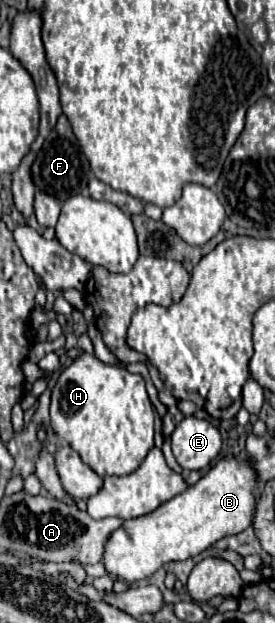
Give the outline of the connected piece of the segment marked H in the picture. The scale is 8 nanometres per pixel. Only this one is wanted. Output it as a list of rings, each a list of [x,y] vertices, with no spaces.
[[[81,353],[69,367],[65,367],[51,391],[51,429],[101,477],[129,475],[141,465],[147,451],[153,447],[153,419],[155,413],[145,389],[145,379],[127,369],[107,365],[93,353]]]

